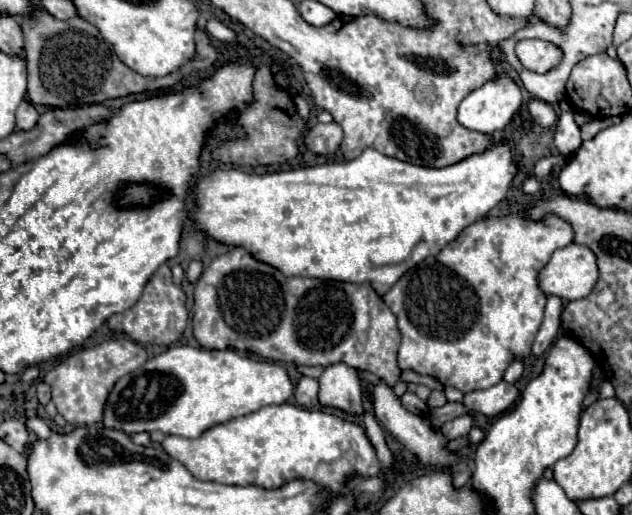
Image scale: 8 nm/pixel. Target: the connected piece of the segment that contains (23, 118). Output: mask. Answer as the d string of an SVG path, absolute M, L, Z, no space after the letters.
M24 100L18 106L18 110L16 110L16 128L20 128L20 130L32 130L36 126L36 122L38 122L36 108L28 100Z

